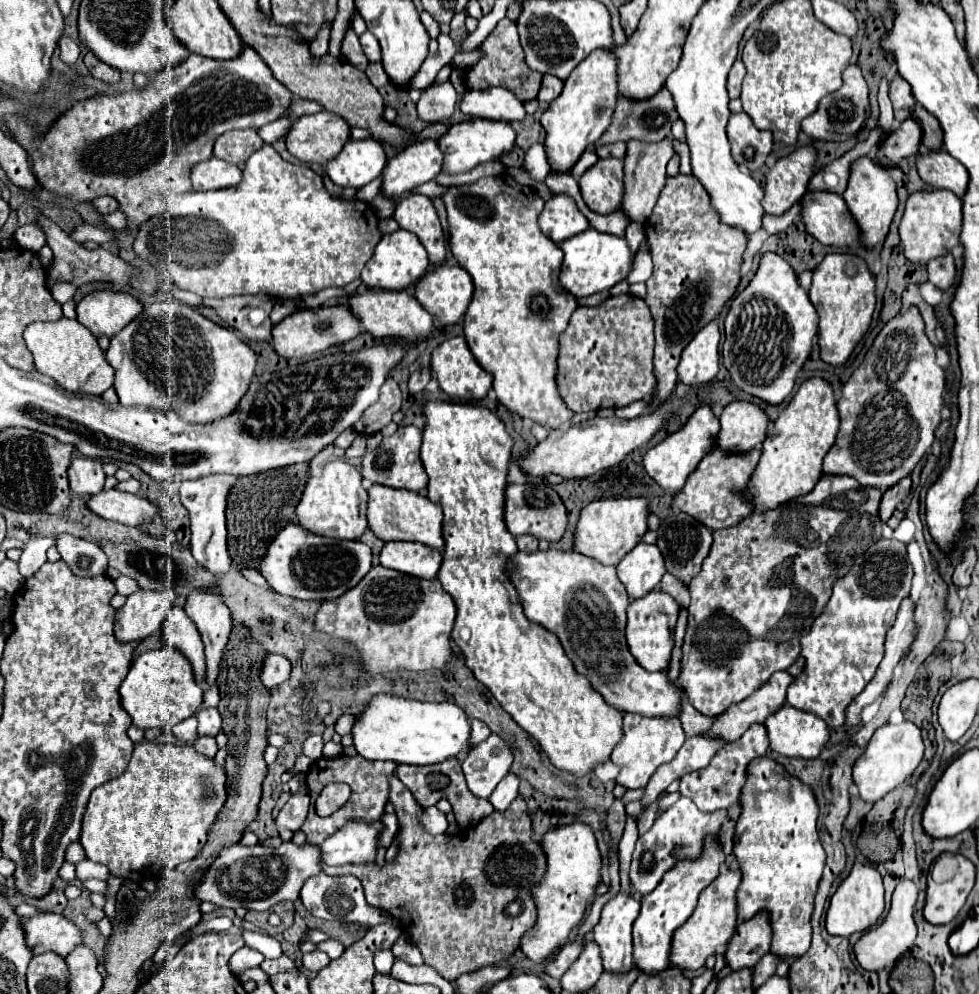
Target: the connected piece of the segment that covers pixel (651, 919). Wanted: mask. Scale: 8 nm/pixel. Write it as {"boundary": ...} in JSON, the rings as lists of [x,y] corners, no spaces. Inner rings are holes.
{"boundary":[[[709,837],[705,843],[705,853],[697,857],[697,861],[679,861],[669,873],[663,875],[661,883],[645,897],[641,897],[641,913],[633,923],[633,963],[643,973],[659,973],[667,969],[669,963],[669,949],[671,937],[677,927],[681,927],[693,913],[697,905],[699,893],[711,885],[717,875],[719,867],[725,863],[725,853],[721,849],[719,837]]]}

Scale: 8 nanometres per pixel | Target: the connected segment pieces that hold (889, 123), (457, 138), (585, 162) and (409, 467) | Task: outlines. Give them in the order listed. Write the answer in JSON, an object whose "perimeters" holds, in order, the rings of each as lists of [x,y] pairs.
{"perimeters":[[[[883,77],[881,83],[879,83],[879,93],[877,93],[877,101],[879,101],[879,107],[881,107],[881,115],[879,115],[879,125],[887,127],[889,133],[893,131],[893,109],[891,109],[891,101],[887,97],[887,89],[889,89],[889,81]]],[[[467,119],[463,123],[455,123],[449,131],[439,139],[441,151],[445,153],[443,171],[445,173],[465,173],[485,161],[495,161],[507,155],[515,147],[515,129],[507,121],[493,121],[493,119]]],[[[585,151],[583,157],[577,161],[577,165],[573,167],[573,177],[579,179],[579,177],[581,177],[581,175],[583,175],[595,161],[597,161],[597,157],[595,157],[591,151]]],[[[401,425],[393,435],[383,437],[377,449],[369,451],[361,459],[361,473],[363,479],[375,485],[387,485],[393,489],[409,489],[417,493],[425,493],[427,489],[427,473],[419,457],[419,447],[421,447],[421,429],[415,425]]]]}

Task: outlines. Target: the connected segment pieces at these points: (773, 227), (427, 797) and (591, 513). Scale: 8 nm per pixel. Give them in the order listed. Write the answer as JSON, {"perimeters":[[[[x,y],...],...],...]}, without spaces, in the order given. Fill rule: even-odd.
{"perimeters":[[[[801,203],[795,205],[791,211],[783,213],[781,217],[773,217],[773,215],[765,215],[763,217],[763,229],[769,233],[769,235],[775,235],[775,233],[781,233],[785,231],[801,213]]],[[[449,759],[449,761],[443,761],[443,763],[437,763],[437,765],[425,765],[425,767],[419,767],[419,765],[397,765],[397,771],[395,775],[401,779],[401,783],[413,793],[415,801],[421,805],[421,807],[431,807],[435,805],[439,799],[447,799],[453,807],[453,815],[455,815],[455,821],[459,825],[459,829],[469,829],[469,825],[477,825],[477,821],[481,821],[481,817],[487,817],[489,813],[493,813],[493,805],[485,799],[477,799],[469,789],[467,789],[467,783],[465,783],[465,777],[463,777],[463,771],[461,771],[461,765],[459,765],[459,759]]],[[[643,497],[633,499],[601,499],[585,505],[575,525],[575,549],[603,565],[617,565],[645,535],[647,531],[647,501]]]]}

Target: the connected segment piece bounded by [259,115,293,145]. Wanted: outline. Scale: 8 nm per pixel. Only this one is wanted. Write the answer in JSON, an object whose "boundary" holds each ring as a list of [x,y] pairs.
{"boundary":[[[285,115],[285,117],[281,117],[281,119],[277,119],[277,121],[261,127],[261,129],[259,129],[259,135],[261,135],[261,139],[263,139],[265,143],[273,145],[275,141],[285,139],[287,131],[291,129],[291,125],[293,125],[293,119],[291,119],[289,115]]]}

